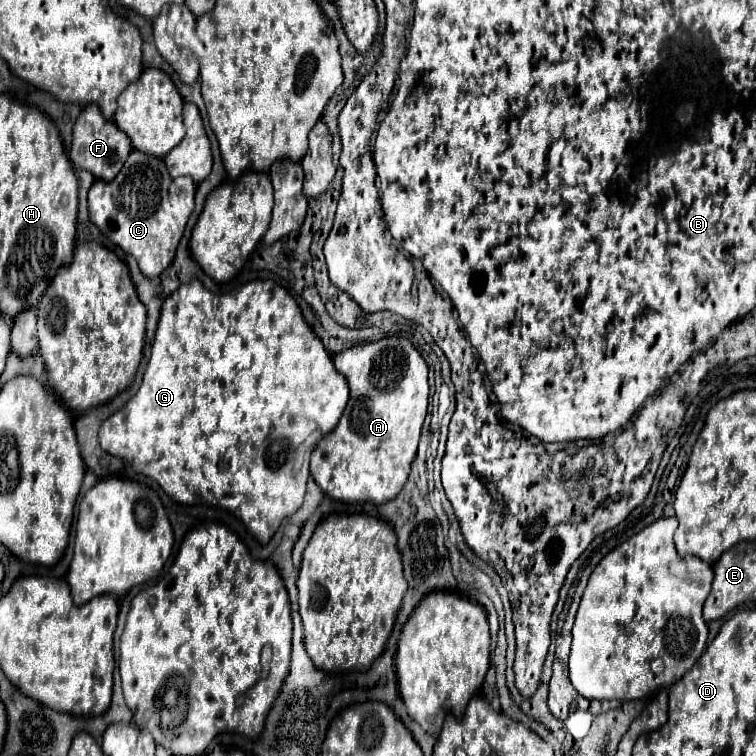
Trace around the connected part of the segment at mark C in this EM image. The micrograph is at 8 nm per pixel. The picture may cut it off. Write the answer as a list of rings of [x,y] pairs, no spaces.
[[[132,151],[120,175],[112,181],[96,179],[88,191],[90,221],[126,253],[130,253],[146,277],[160,275],[174,259],[186,221],[194,209],[196,185],[188,177],[170,179],[160,157]]]

